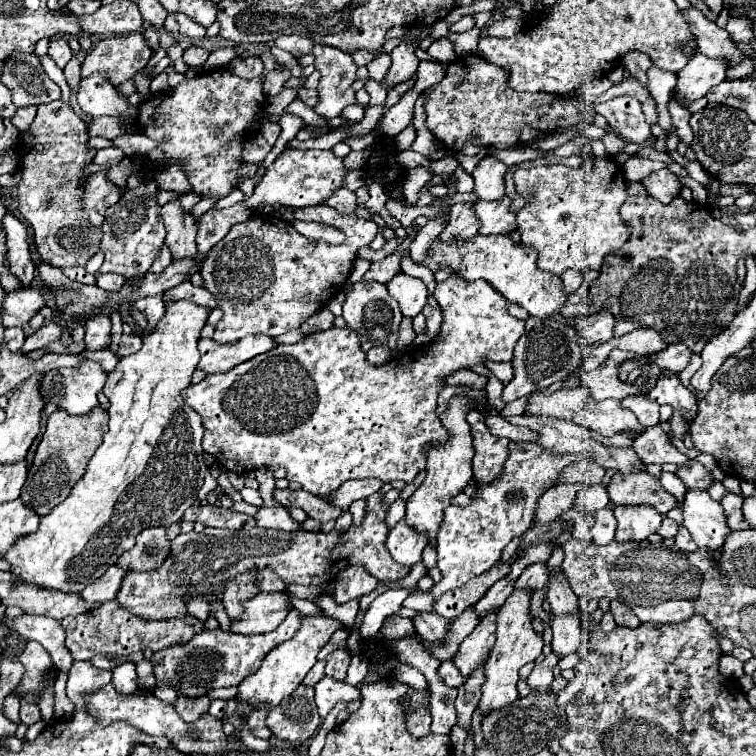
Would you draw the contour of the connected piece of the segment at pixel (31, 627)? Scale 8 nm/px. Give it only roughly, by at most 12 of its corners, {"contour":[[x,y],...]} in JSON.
{"contour":[[5,617],[7,627],[41,643],[59,671],[71,667],[57,619]]}

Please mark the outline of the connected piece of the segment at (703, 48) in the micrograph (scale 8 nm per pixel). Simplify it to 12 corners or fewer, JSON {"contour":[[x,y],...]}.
{"contour":[[695,7],[683,13],[701,53],[725,57],[729,67],[743,51],[725,29]]}

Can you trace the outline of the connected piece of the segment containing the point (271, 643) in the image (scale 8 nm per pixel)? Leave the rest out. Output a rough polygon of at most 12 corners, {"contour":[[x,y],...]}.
{"contour":[[203,629],[151,657],[157,683],[189,699],[237,687],[297,633],[265,635]]}

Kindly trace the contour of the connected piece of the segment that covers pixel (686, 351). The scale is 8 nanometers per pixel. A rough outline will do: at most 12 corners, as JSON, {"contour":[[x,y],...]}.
{"contour":[[669,345],[651,355],[661,369],[681,373],[689,365],[691,349]]}

